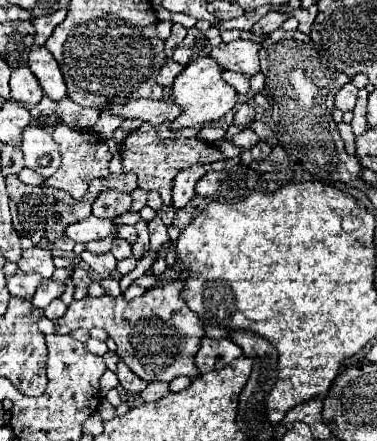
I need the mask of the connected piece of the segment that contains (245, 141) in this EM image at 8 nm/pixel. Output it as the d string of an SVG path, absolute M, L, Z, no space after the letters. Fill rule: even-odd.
M248 128L242 130L240 134L236 134L236 136L232 138L232 142L234 142L236 146L240 146L240 148L250 148L256 140L260 140L260 138L258 138L252 130L248 130Z

